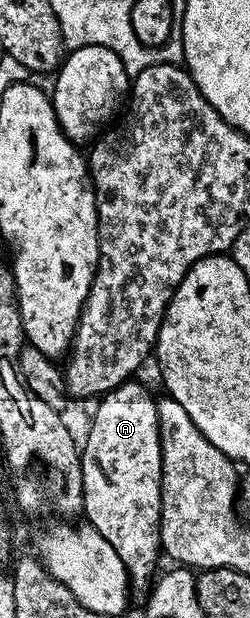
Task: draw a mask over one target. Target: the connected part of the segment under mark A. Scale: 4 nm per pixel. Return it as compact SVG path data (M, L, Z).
M136 380L123 382L118 388L114 388L110 393L103 395L95 403L96 415L92 418L92 427L88 430L88 439L83 439L82 453L80 463L82 464L82 488L84 489L84 508L82 511L87 525L92 526L98 532L102 532L102 536L106 536L106 540L114 548L114 552L118 552L118 556L122 556L122 564L128 573L128 581L131 589L147 591L153 585L153 575L157 573L156 557L161 557L160 548L160 477L162 476L162 464L164 456L160 453L160 421L158 420L158 412L156 411L157 399L152 398L152 394L144 386L139 386Z

